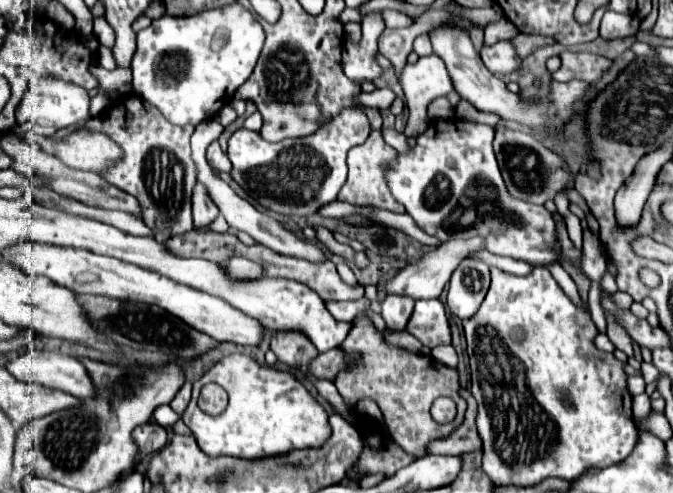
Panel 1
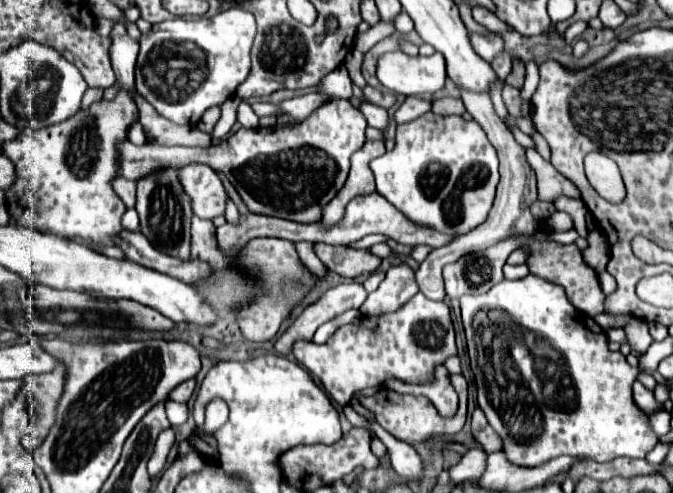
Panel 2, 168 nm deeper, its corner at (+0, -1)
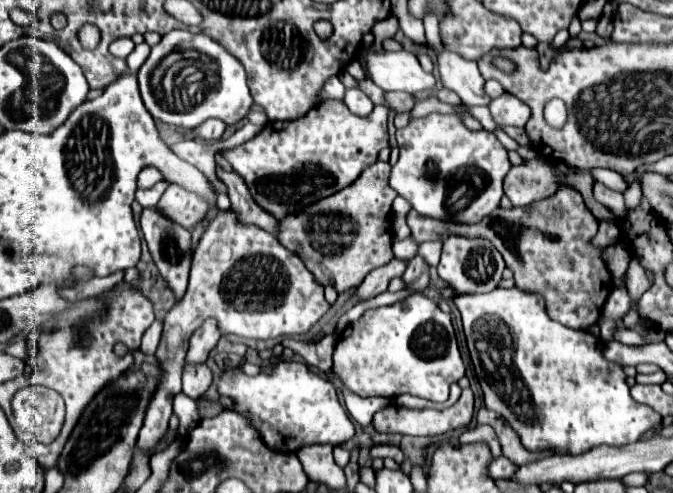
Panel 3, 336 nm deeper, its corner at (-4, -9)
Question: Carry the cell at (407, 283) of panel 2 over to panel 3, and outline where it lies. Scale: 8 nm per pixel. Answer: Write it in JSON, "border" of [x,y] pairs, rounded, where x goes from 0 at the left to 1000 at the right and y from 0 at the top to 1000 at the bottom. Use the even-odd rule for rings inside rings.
{"border":[[[615,521],[606,529],[597,570],[603,574],[603,586],[621,594],[627,594],[636,582],[636,538],[627,529],[627,521]]]}

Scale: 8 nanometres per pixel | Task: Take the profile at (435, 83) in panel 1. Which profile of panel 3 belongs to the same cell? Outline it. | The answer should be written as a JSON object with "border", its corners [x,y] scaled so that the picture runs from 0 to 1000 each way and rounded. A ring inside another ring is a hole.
{"border":[[[606,103],[544,108],[547,152],[571,185],[600,185],[609,193],[645,185],[648,156],[633,148],[618,112]]]}

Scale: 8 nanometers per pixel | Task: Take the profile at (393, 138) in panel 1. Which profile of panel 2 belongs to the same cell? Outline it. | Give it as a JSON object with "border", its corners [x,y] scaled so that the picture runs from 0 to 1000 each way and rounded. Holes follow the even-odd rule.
{"border":[[[538,205],[532,221],[538,225],[538,233],[544,237],[544,245],[547,245],[550,258],[559,258],[559,262],[571,266],[571,258],[577,254],[577,229],[574,229],[574,221],[568,221],[568,217],[562,217],[562,213],[550,209],[550,205]]]}

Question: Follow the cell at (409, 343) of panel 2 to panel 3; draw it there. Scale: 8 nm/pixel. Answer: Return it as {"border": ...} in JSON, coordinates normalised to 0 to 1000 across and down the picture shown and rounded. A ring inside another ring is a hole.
{"border":[[[615,594],[577,623],[544,631],[502,684],[493,753],[511,785],[535,805],[615,801],[663,813],[672,777],[689,765],[689,736],[672,647],[630,594]]]}

